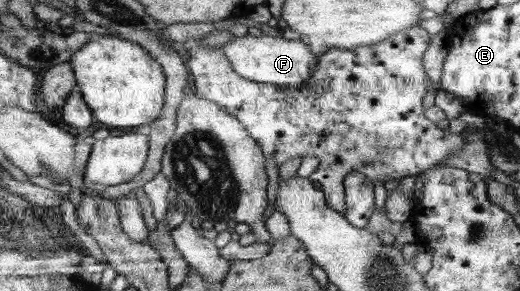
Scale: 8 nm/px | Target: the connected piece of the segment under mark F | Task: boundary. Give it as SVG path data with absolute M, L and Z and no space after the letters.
M247 35L245 37L235 37L227 44L220 46L237 74L242 78L247 78L251 82L261 84L277 85L279 87L300 87L309 78L309 71L314 64L320 64L318 56L314 51L315 44L304 44L300 39L288 40L284 37L273 37L261 35L259 37Z

